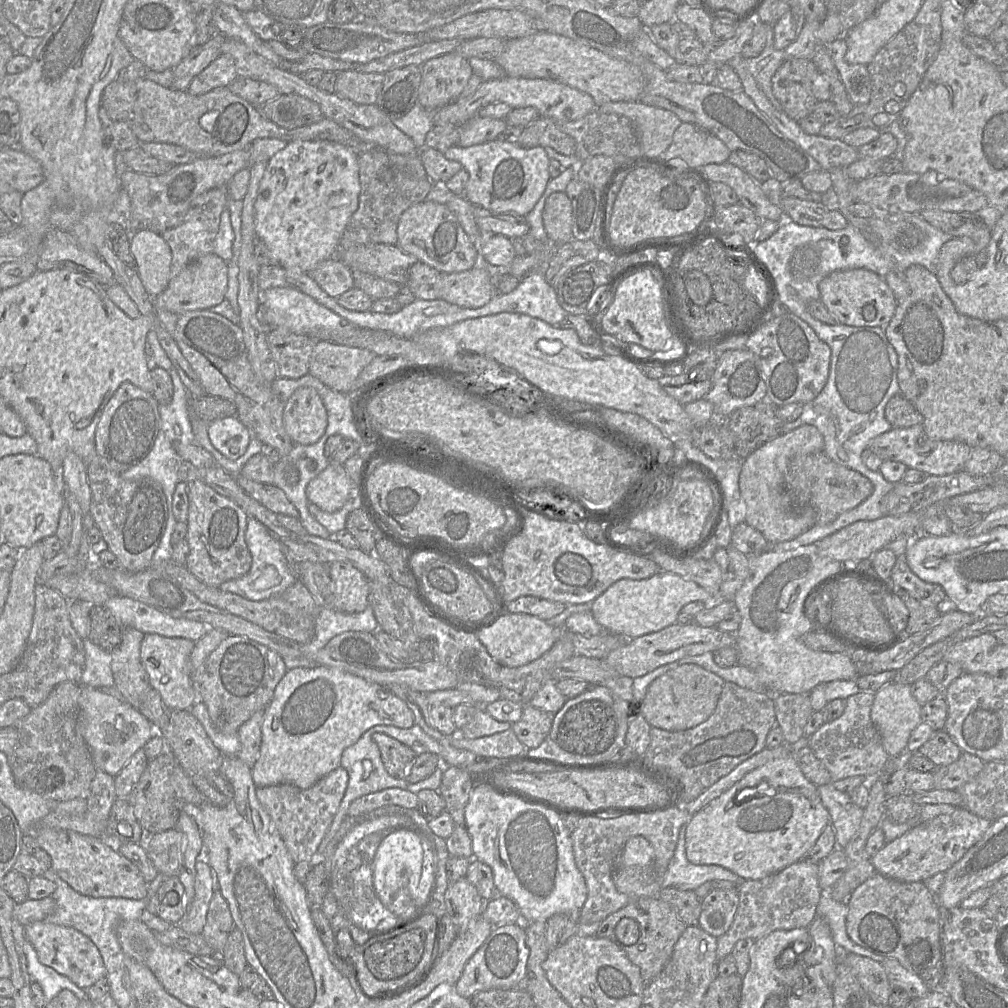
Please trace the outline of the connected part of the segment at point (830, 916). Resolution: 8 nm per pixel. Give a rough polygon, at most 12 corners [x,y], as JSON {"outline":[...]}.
{"outline":[[823,891],[817,915],[828,924],[841,954],[855,953],[878,963],[875,954],[850,939],[846,931],[848,905]]}

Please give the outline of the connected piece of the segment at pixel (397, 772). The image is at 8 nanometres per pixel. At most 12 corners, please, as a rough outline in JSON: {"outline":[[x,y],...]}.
{"outline":[[384,733],[372,739],[388,774],[406,779],[417,756],[410,747]]}

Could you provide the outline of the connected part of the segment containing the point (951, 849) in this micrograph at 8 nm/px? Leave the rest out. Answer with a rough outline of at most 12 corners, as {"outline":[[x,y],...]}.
{"outline":[[965,807],[878,851],[877,873],[924,882],[945,873],[993,821]]}

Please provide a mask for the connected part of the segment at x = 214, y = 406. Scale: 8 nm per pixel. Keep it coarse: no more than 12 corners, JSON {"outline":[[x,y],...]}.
{"outline":[[213,395],[188,396],[194,444],[212,454],[208,429],[236,417],[235,404]]}

